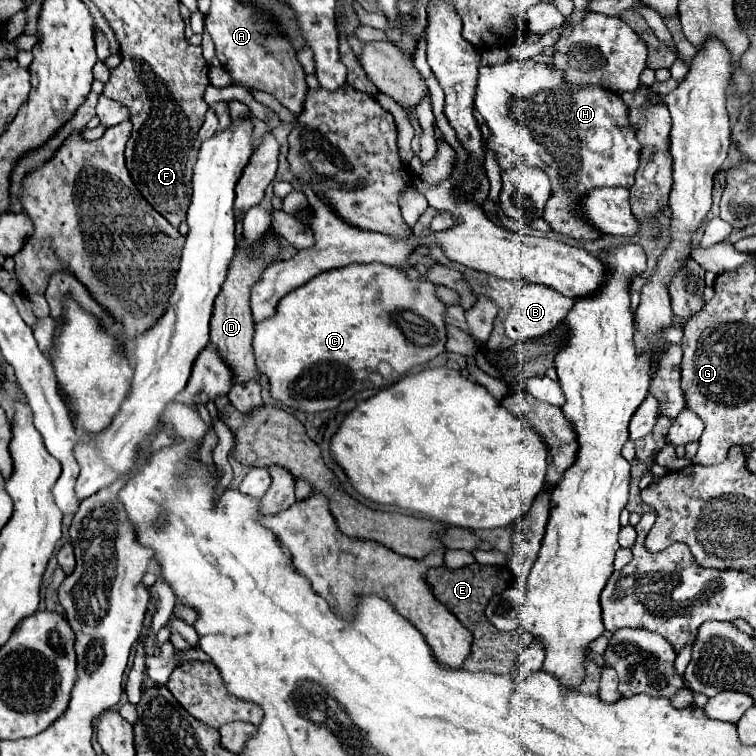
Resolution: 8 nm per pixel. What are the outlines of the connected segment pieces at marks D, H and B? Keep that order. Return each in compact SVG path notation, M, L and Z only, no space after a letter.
M267 236L267 240L261 240L259 246L255 248L255 256L249 258L247 252L247 242L243 240L235 252L235 258L229 266L229 274L227 280L215 300L215 310L211 316L211 342L217 344L221 356L225 358L225 362L233 368L235 372L235 384L239 384L241 380L251 380L257 378L257 366L255 366L255 356L253 356L253 346L251 346L251 338L253 338L253 316L251 316L251 308L249 308L249 292L251 286L257 282L257 278L261 276L261 272L275 262L275 252L279 250L279 242L275 236Z
M511 60L499 66L481 66L479 68L479 80L477 80L477 94L475 94L475 108L479 110L479 114L483 116L485 124L489 126L489 140L487 146L489 150L495 154L495 160L499 162L501 170L509 170L509 168L517 168L517 166L531 166L531 168L541 168L549 180L551 180L551 192L553 192L553 208L545 208L543 218L549 222L549 226L555 232L561 232L569 238L575 238L579 242L589 242L589 240L597 240L601 238L601 232L589 224L585 220L585 216L581 216L581 200L593 190L593 188L607 188L607 186L625 186L631 188L635 184L635 172L639 168L639 156L641 156L641 144L637 140L637 126L629 122L629 108L627 104L611 90L603 90L599 86L585 86L585 88L573 88L567 80L565 80L565 72L561 68L555 68L549 62L535 62L535 60Z
M525 284L519 292L517 292L517 300L511 306L511 312L507 316L507 320L503 322L507 334L511 336L511 340L515 342L525 342L529 338L547 334L549 330L553 330L573 308L573 300L555 292L553 288L541 286L541 284Z

